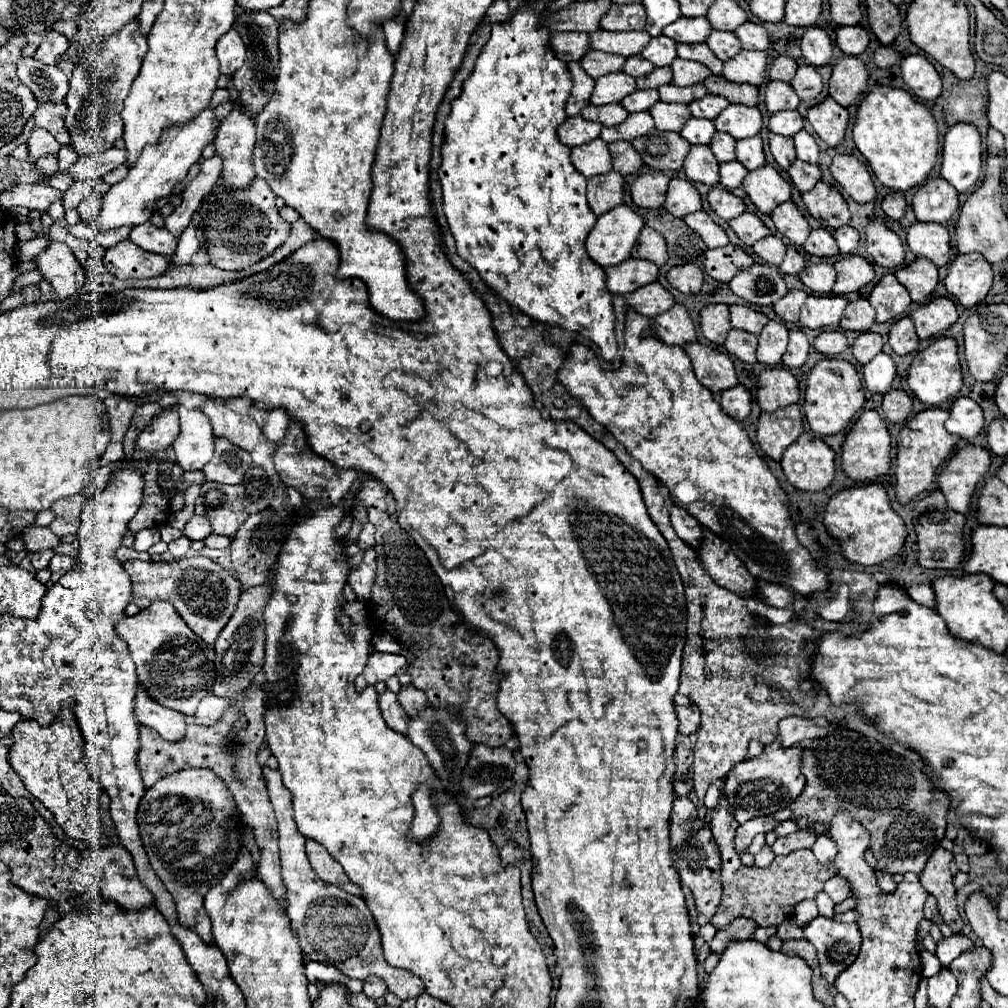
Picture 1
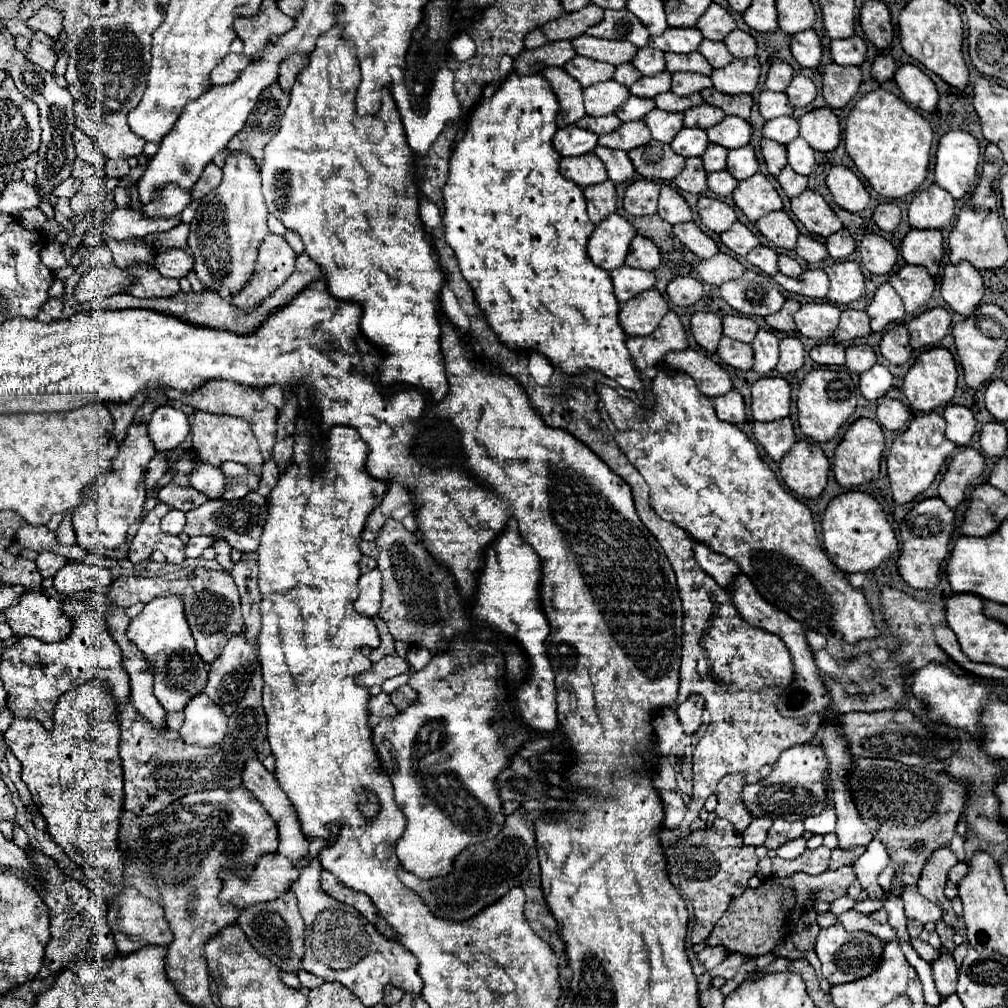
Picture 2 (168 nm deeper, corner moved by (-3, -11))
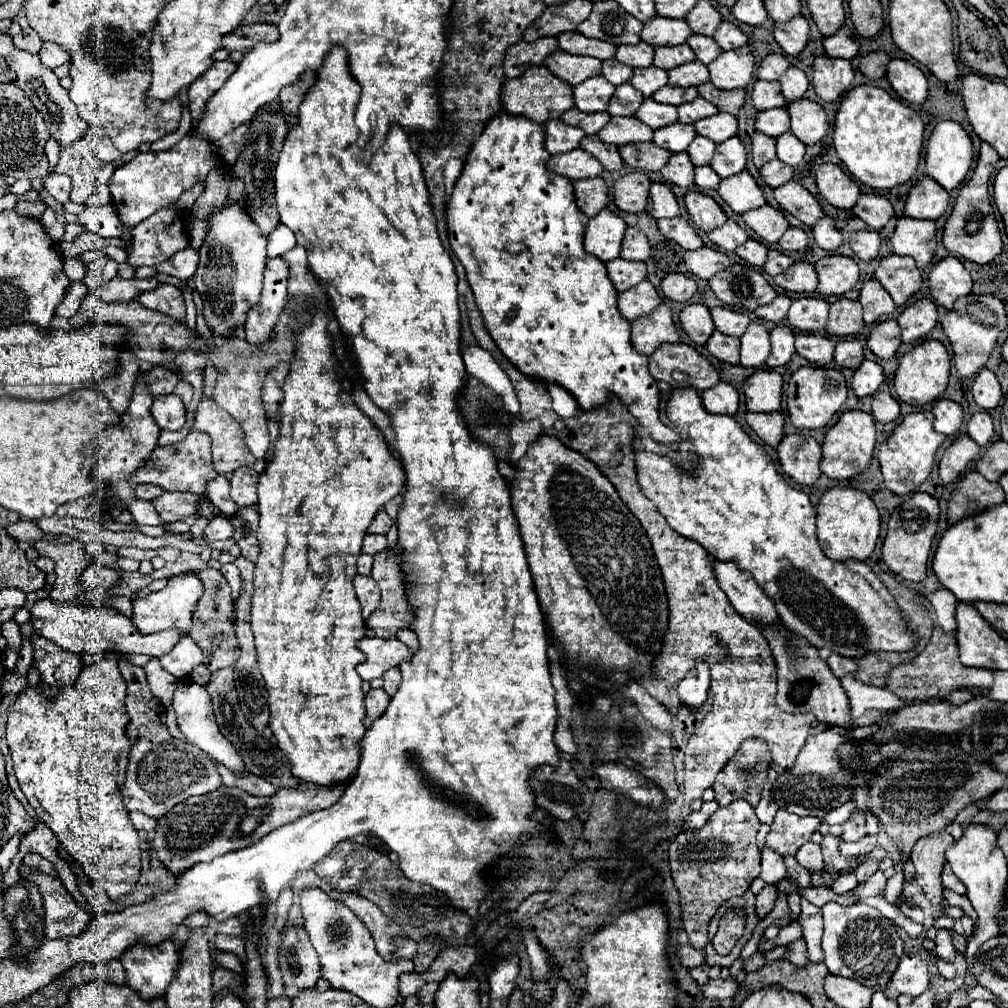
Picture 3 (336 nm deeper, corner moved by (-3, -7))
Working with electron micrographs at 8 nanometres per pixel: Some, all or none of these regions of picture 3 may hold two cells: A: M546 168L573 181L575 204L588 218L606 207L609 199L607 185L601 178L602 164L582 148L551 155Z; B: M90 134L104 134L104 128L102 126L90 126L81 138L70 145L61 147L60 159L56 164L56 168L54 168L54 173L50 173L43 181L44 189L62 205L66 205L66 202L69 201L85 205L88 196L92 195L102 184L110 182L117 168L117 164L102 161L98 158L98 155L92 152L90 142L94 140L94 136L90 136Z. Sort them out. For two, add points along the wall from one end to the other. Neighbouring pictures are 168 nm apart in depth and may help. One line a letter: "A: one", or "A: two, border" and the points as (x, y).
A: two, border (600, 176), (586, 177), (572, 180)
B: two, border (54, 173), (62, 173), (70, 179), (70, 200)

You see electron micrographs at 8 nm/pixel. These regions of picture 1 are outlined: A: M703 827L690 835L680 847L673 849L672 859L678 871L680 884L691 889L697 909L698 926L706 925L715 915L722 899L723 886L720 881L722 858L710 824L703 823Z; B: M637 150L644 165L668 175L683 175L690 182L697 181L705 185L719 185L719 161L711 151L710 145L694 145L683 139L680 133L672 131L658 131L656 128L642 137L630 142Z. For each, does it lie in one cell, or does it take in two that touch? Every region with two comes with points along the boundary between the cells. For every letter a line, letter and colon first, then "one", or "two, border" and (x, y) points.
A: one
B: two, border (691, 146), (683, 159), (681, 173)

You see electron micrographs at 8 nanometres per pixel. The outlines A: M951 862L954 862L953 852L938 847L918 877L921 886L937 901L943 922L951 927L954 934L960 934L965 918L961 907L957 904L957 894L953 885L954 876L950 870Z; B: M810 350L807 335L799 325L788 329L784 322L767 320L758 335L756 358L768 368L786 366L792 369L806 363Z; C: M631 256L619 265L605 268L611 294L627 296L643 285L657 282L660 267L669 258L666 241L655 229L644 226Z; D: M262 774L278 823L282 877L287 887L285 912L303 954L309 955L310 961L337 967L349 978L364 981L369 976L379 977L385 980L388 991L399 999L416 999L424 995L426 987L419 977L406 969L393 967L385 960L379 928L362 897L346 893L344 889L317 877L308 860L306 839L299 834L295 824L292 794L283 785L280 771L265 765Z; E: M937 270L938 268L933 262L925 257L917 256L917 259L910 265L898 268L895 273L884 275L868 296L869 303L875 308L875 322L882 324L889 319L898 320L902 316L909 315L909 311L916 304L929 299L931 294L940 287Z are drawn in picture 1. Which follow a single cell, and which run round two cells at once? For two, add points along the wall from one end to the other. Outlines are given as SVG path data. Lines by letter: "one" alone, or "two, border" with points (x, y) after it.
A: one
B: two, border (788, 329), (786, 348), (780, 359), (782, 365)
C: two, border (632, 258), (649, 260), (659, 268)
D: one
E: two, border (894, 273), (898, 282), (908, 293), (913, 306)

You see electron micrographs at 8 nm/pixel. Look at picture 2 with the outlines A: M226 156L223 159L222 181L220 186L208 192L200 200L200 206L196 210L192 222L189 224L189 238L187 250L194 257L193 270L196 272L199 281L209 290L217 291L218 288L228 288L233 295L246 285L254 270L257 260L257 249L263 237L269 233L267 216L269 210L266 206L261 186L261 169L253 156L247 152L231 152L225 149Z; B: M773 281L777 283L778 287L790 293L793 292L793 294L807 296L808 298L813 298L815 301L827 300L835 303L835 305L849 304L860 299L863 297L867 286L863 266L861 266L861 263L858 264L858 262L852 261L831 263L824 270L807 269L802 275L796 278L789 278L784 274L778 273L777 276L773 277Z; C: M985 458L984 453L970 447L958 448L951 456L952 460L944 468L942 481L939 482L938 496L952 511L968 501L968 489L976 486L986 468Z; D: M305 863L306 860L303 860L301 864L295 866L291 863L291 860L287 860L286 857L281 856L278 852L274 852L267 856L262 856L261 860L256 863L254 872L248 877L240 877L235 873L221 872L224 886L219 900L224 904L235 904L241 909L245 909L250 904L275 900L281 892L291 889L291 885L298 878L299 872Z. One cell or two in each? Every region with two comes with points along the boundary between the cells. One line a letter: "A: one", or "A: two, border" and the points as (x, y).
A: one
B: two, border (824, 270), (829, 280), (829, 289), (825, 295), (826, 299)
C: one
D: one

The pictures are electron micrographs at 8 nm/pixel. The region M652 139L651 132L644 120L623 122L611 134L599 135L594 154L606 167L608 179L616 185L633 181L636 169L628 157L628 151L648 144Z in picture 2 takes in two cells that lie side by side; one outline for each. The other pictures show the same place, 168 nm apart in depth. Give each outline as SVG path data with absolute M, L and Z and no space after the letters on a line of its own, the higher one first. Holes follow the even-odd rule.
M644 120L623 122L611 134L599 135L598 145L607 149L617 149L628 152L638 146L648 144L652 139L651 132Z
M596 145L593 151L606 167L609 180L612 180L616 185L621 182L633 181L634 174L637 172L632 160L628 157L628 152L607 149L599 145Z

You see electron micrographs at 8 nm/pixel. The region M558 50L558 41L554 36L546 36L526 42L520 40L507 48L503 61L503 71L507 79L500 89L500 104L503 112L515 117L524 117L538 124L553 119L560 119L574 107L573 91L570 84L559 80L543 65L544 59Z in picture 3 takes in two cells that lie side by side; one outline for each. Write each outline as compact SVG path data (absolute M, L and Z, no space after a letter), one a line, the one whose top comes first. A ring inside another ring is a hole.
M546 36L533 42L520 40L511 44L506 50L503 61L504 75L507 79L516 78L523 74L528 66L543 65L544 59L556 50L558 41L554 36Z
M544 65L528 66L520 76L506 79L500 89L500 104L503 112L515 117L524 117L538 124L553 119L560 119L574 107L573 91L570 84L559 80Z

